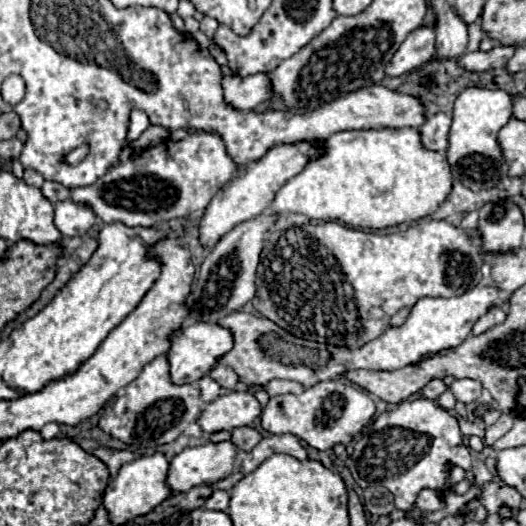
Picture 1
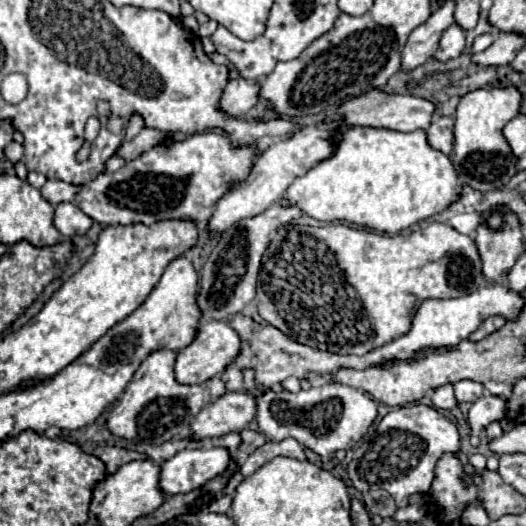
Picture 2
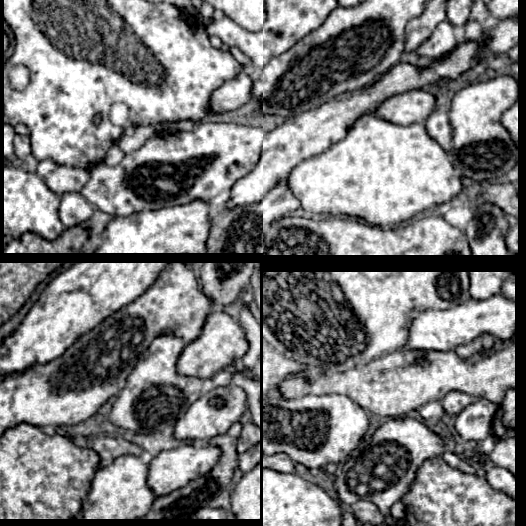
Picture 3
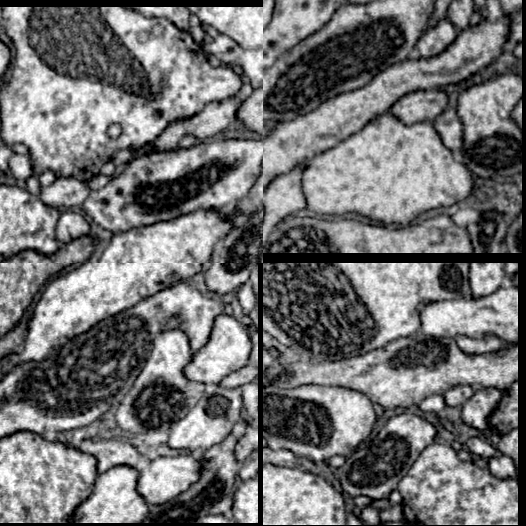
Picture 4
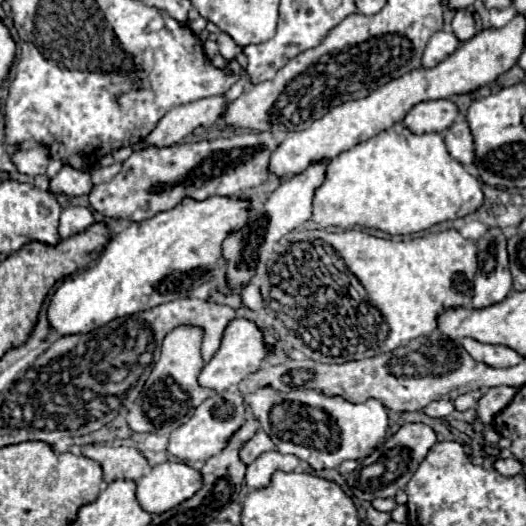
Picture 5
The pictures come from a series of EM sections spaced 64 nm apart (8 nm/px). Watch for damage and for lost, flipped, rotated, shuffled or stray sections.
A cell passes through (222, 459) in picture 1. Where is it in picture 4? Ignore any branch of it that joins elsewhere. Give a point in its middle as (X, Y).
(166, 478)

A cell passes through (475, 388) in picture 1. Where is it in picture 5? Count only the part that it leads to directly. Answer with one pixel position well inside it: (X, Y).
(464, 402)

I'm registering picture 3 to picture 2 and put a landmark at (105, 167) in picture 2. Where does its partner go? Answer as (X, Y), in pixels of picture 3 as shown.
(109, 157)

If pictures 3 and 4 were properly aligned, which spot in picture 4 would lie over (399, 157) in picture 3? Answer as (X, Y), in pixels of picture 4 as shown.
(402, 155)

